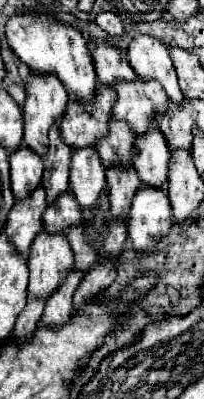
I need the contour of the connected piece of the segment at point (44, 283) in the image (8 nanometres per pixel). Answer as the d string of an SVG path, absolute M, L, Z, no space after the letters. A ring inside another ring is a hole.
M41 232L31 244L29 256L29 294L47 300L73 270L73 252L67 236Z

